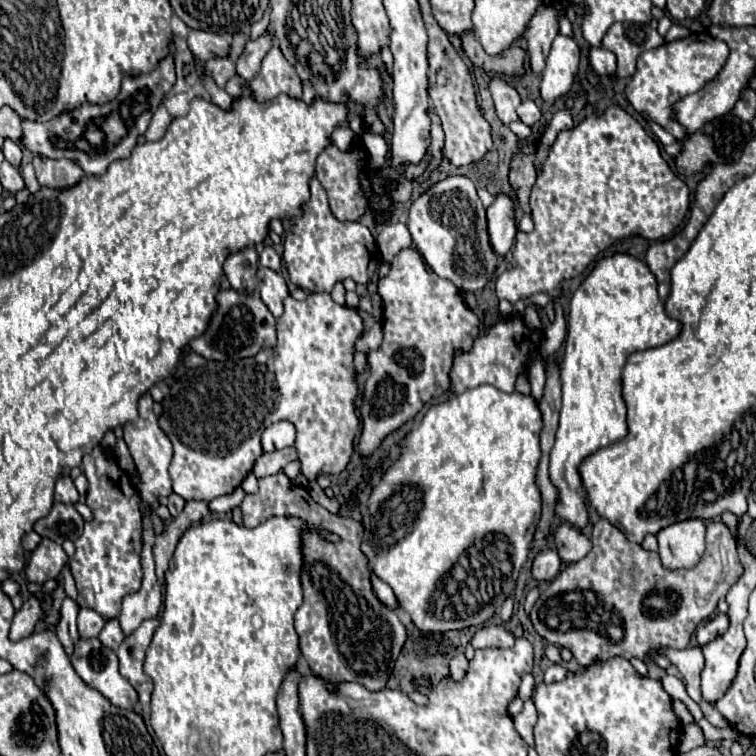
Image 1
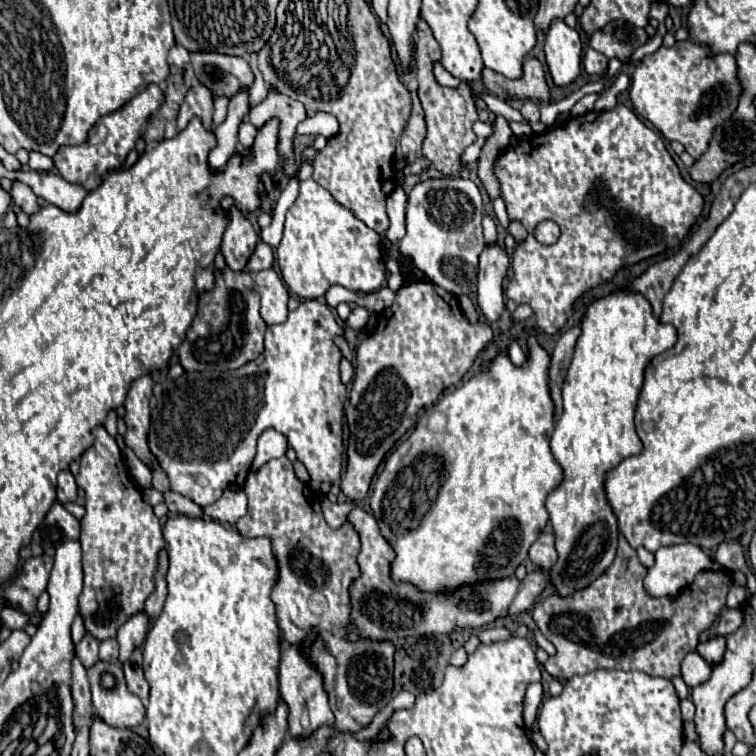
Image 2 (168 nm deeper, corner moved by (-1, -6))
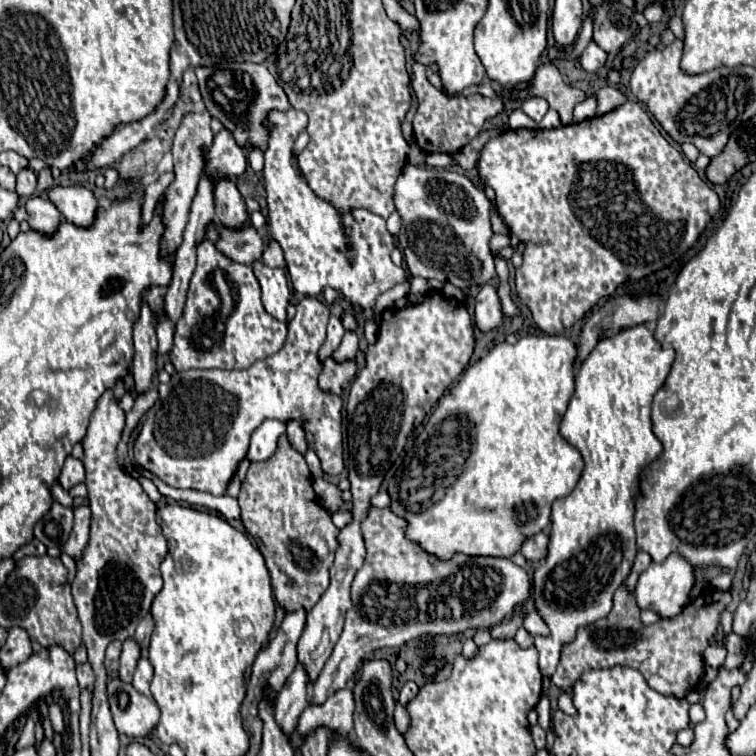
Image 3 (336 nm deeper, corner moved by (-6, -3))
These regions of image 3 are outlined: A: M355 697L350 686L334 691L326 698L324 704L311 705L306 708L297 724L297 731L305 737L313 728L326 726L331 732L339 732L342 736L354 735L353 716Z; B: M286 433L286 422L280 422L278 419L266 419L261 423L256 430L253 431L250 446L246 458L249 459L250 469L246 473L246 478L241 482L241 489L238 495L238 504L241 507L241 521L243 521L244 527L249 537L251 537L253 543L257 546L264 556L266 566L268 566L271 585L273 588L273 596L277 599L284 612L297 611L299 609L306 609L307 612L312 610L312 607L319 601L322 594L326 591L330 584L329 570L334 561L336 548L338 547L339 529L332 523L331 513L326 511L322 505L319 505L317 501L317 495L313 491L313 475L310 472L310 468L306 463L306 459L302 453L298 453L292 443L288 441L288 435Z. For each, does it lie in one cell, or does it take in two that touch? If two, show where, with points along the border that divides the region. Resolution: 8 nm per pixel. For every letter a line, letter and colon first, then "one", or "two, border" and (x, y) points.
A: one
B: two, border (284, 434), (277, 440), (276, 448), (268, 458), (251, 462)

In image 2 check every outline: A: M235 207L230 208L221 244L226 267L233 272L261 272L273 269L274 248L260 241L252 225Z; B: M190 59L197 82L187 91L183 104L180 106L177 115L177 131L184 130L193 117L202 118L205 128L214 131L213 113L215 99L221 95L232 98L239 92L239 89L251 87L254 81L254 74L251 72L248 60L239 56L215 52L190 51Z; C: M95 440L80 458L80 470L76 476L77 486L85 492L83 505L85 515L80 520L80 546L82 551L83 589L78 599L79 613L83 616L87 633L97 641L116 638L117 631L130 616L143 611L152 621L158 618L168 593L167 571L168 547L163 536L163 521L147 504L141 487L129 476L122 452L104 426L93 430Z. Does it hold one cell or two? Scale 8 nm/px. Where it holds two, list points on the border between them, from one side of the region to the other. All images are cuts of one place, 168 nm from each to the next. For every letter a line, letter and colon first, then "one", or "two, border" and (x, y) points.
A: two, border (259, 240), (246, 262), (247, 270)
B: two, border (197, 81), (199, 80), (204, 84), (216, 98)
C: two, border (165, 547), (156, 554), (153, 588), (146, 597), (143, 610)

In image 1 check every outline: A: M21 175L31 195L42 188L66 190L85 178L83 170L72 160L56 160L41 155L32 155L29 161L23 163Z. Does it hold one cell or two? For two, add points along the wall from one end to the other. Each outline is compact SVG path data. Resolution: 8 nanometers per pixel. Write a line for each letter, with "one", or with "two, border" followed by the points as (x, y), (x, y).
A: two, border (29, 160), (35, 177), (42, 187)

